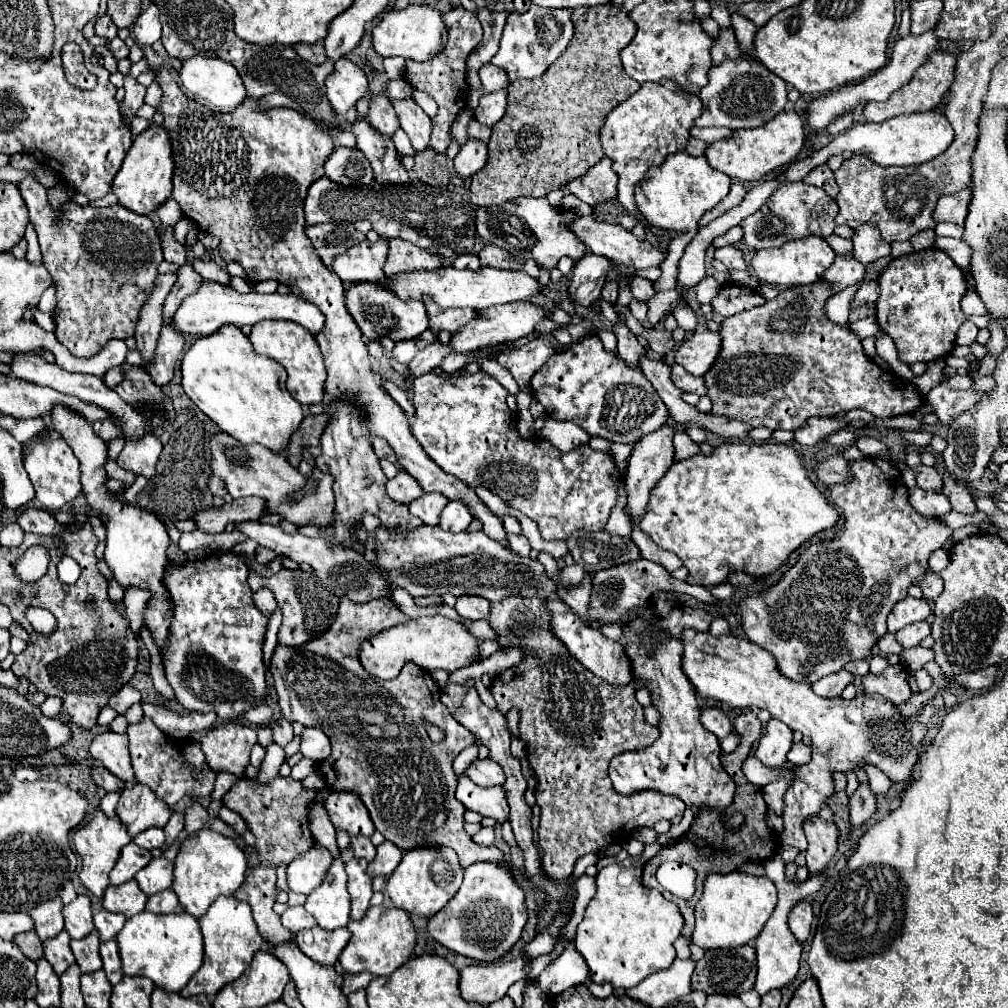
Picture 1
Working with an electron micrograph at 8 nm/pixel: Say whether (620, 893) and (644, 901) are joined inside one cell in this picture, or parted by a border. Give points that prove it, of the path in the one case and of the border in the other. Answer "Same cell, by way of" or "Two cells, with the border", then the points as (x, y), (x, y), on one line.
Same cell, by way of (632, 901)

